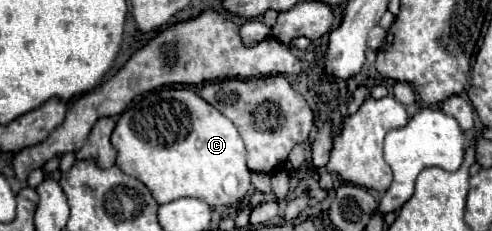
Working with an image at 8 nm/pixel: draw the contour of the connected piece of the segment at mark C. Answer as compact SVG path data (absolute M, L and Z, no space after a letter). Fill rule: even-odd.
M164 88L132 102L112 132L112 144L118 150L116 164L142 180L158 204L192 196L210 206L232 206L252 188L238 130L190 88Z

